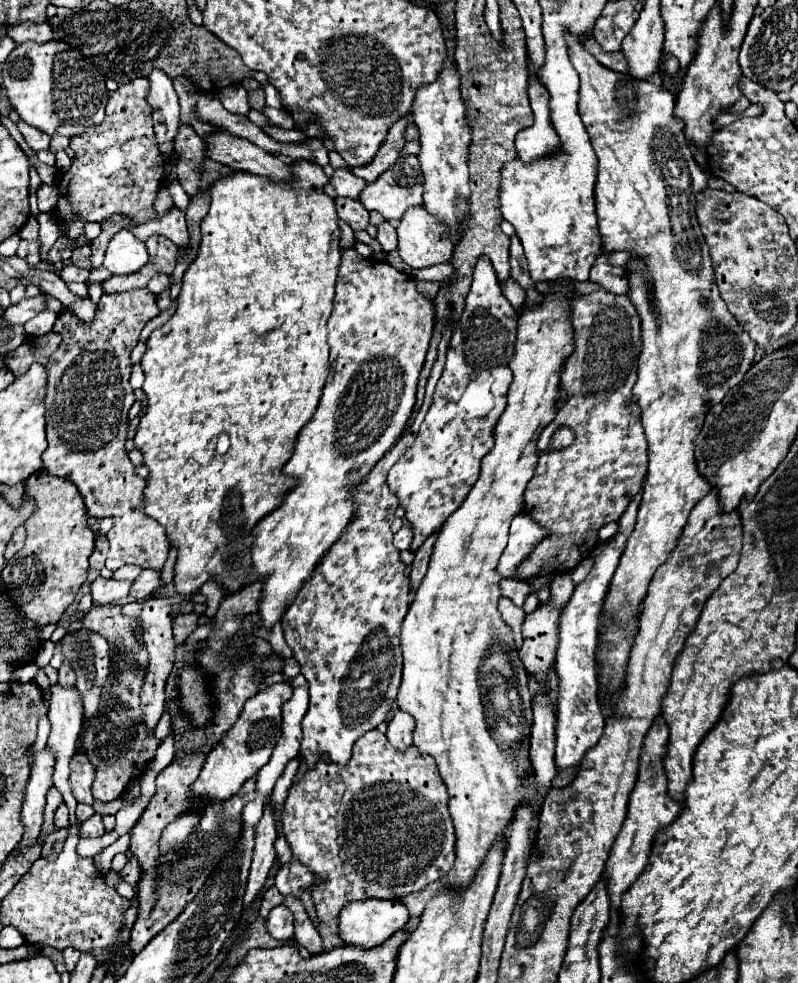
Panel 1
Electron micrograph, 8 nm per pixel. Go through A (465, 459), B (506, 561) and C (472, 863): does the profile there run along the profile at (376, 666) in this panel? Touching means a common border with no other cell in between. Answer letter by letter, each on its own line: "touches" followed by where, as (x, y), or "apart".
A: touches (421, 423)
B: apart
C: touches (401, 656)

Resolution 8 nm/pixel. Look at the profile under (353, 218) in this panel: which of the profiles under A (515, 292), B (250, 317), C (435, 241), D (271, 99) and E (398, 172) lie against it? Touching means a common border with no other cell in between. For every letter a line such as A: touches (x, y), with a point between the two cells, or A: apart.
A: apart
B: touches (335, 209)
C: apart
D: apart
E: touches (363, 205)

